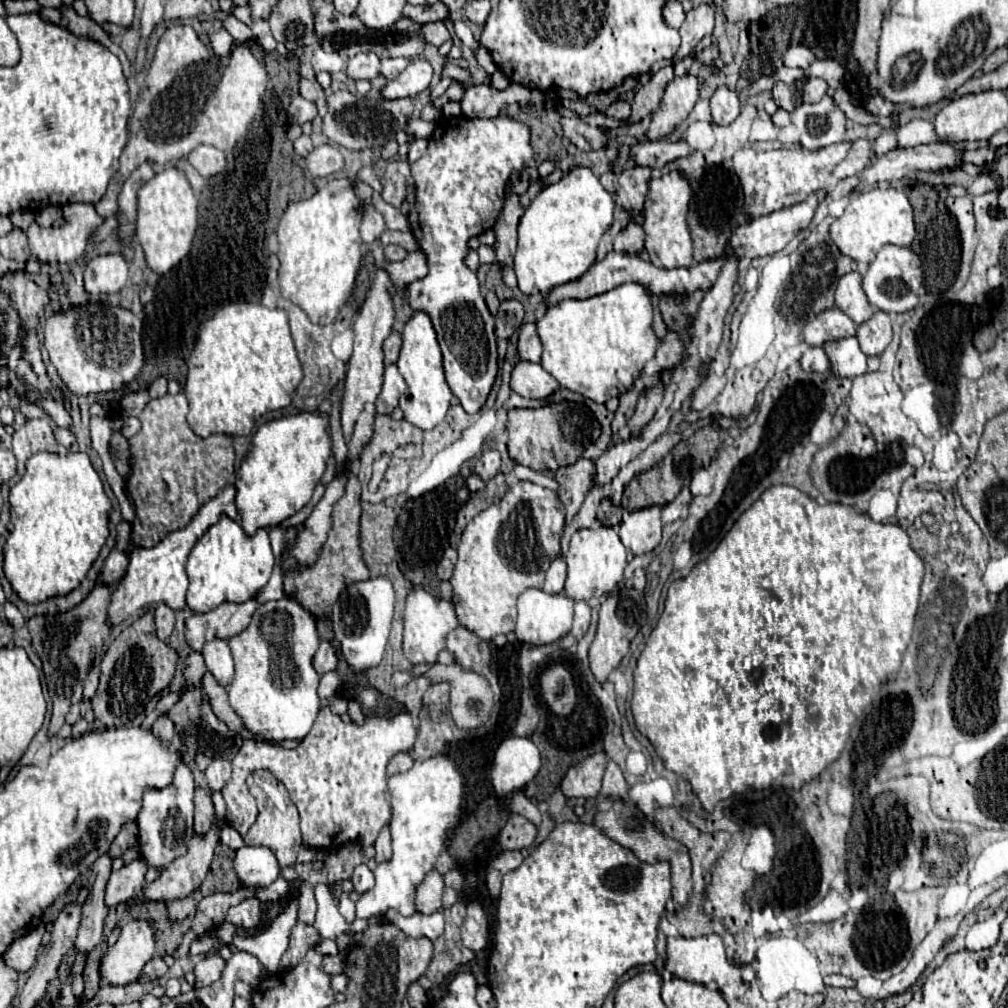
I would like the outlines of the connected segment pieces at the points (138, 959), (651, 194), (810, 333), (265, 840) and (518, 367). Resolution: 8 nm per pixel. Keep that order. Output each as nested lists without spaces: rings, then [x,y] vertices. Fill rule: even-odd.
[[[129,918],[121,926],[117,942],[107,950],[101,962],[101,974],[107,984],[125,986],[135,982],[143,966],[153,958],[155,934],[147,920]]]
[[[669,172],[661,178],[651,178],[645,198],[645,248],[649,258],[659,268],[677,268],[693,264],[693,242],[687,228],[687,206],[691,198],[689,180],[685,174]]]
[[[829,308],[817,314],[817,318],[803,328],[803,340],[809,346],[823,346],[829,340],[853,336],[855,330],[857,326],[847,314],[843,314],[839,308]]]
[[[257,770],[247,778],[247,786],[249,792],[255,796],[257,800],[257,808],[259,808],[259,816],[255,820],[255,824],[251,826],[251,830],[243,836],[247,846],[269,846],[273,850],[273,854],[277,856],[279,864],[283,868],[295,864],[297,858],[297,850],[301,846],[301,830],[299,830],[299,812],[297,806],[291,802],[285,786],[267,770]]]
[[[517,362],[511,370],[509,386],[513,392],[525,398],[547,398],[559,386],[559,382],[543,370],[541,364],[533,362]]]

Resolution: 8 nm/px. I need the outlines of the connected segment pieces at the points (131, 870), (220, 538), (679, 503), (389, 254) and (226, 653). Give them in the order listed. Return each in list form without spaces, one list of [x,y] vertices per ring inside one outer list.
[[[135,858],[129,864],[125,864],[119,872],[113,872],[107,882],[105,892],[105,904],[117,906],[121,902],[131,902],[137,898],[145,886],[145,872],[147,872],[147,860]]]
[[[223,514],[219,522],[209,526],[209,530],[195,542],[187,558],[187,606],[193,612],[209,612],[221,602],[245,602],[255,596],[269,580],[275,564],[271,552],[269,534],[265,528],[259,528],[249,536],[237,520],[231,520]]]
[[[683,488],[673,502],[669,502],[667,506],[661,508],[661,522],[663,522],[663,524],[671,524],[671,522],[683,518],[685,512],[687,512],[687,506],[689,506],[689,502],[691,502],[691,498],[693,498],[693,496],[691,496],[689,488]]]
[[[393,244],[385,246],[383,252],[385,252],[385,260],[387,260],[387,262],[397,262],[397,260],[403,260],[403,258],[407,256],[407,250],[405,250],[405,248],[393,246]]]
[[[213,638],[203,646],[203,660],[207,670],[223,684],[227,686],[233,680],[233,658],[231,650],[227,646],[227,640]]]

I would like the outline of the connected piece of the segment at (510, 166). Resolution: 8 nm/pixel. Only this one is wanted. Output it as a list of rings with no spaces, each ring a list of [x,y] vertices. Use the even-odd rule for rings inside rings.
[[[445,118],[443,124],[437,122],[435,126],[435,132],[433,132],[433,138],[429,138],[429,148],[427,148],[427,154],[423,154],[417,162],[413,162],[411,170],[413,170],[413,178],[415,178],[415,192],[417,192],[417,198],[415,198],[415,208],[413,212],[409,214],[409,222],[411,226],[415,226],[415,232],[413,236],[417,238],[419,242],[419,248],[427,254],[427,260],[429,260],[429,274],[425,278],[419,278],[415,282],[411,282],[407,288],[409,288],[409,304],[415,308],[415,310],[423,310],[431,316],[433,320],[433,326],[435,326],[435,332],[437,332],[437,340],[441,344],[441,352],[443,352],[443,364],[445,364],[445,376],[447,376],[447,384],[449,388],[453,390],[453,394],[459,398],[461,406],[465,408],[465,412],[469,414],[475,414],[479,412],[479,408],[485,404],[489,392],[491,392],[491,386],[495,382],[495,374],[497,374],[497,340],[495,340],[495,322],[493,322],[493,316],[489,314],[487,310],[487,304],[479,292],[479,280],[475,276],[475,272],[471,272],[465,264],[463,264],[463,258],[467,254],[467,240],[471,236],[479,236],[481,232],[493,228],[501,208],[503,208],[503,200],[505,200],[505,180],[507,176],[511,174],[511,170],[521,170],[523,166],[527,166],[527,162],[531,160],[533,156],[533,150],[531,150],[531,144],[529,144],[529,128],[525,124],[519,124],[511,118],[491,118],[491,120],[461,120],[461,118]]]

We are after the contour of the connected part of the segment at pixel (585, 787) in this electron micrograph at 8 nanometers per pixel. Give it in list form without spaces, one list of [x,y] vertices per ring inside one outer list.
[[[597,752],[569,768],[561,782],[561,790],[569,792],[569,798],[593,798],[601,790],[601,778],[609,758],[605,752]]]

